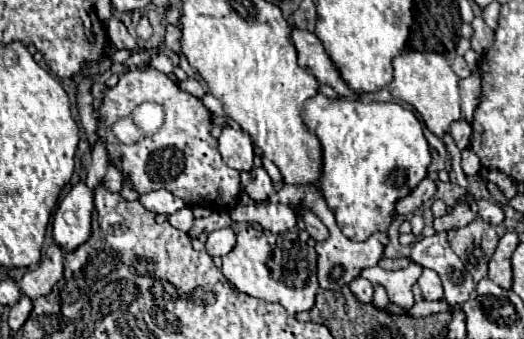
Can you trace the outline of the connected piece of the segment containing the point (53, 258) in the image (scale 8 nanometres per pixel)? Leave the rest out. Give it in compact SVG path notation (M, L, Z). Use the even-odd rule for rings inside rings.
M53 243L47 249L45 259L33 271L27 271L23 275L19 287L27 297L37 299L41 295L49 295L49 291L61 277L63 277L63 249L57 243Z

